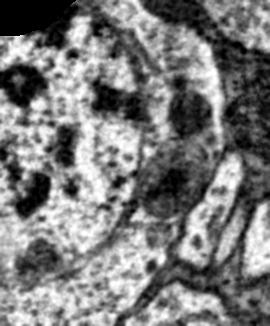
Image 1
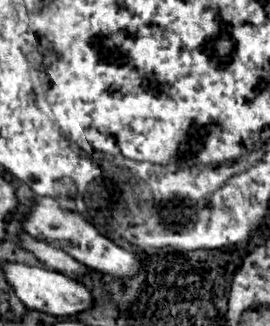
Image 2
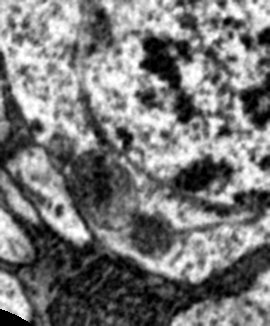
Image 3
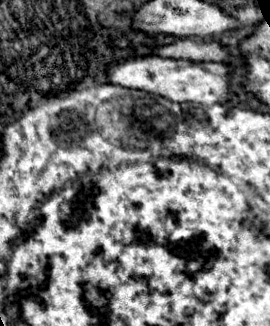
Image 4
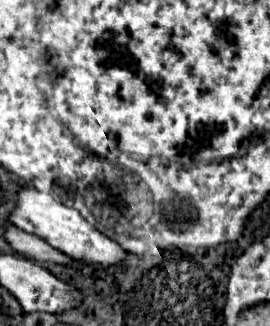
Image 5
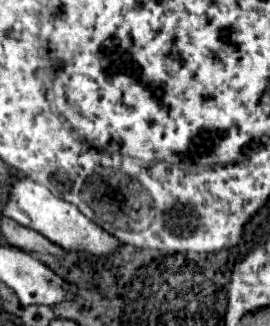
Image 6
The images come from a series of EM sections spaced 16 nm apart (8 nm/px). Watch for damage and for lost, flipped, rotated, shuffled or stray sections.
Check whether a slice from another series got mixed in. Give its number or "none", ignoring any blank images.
none

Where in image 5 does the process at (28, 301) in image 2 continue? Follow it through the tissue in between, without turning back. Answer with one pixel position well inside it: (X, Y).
(37, 290)

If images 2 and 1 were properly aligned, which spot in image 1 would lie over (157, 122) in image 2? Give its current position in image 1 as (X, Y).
(99, 141)

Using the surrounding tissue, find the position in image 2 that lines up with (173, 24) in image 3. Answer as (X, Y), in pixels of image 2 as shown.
(107, 14)

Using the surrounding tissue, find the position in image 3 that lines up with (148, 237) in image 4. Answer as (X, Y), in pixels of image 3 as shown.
(182, 105)

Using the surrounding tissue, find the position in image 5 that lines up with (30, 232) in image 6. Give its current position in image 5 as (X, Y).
(32, 238)

